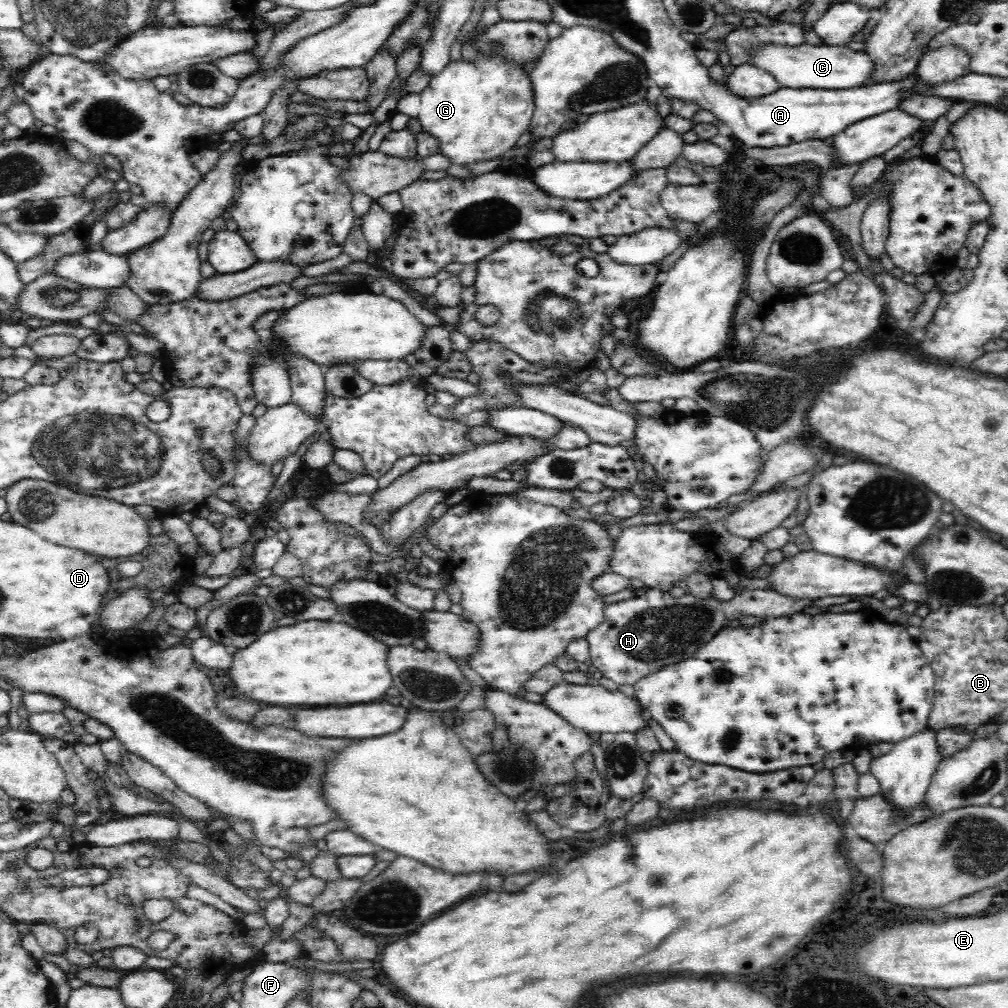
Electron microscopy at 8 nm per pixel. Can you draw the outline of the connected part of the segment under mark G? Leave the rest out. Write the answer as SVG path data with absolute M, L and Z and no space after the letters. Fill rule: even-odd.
M478 56L474 62L449 61L436 76L432 76L429 85L419 95L419 111L415 118L422 125L422 130L433 135L439 142L439 153L456 164L470 162L488 162L516 145L518 138L529 129L535 110L534 85L526 76L520 62L504 64L502 60Z

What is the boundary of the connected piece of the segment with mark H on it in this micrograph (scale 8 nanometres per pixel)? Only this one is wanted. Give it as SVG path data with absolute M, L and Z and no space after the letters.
M648 588L637 597L605 605L602 622L588 631L585 639L589 644L592 668L598 668L604 678L618 686L634 686L641 677L694 656L694 651L716 636L730 620L740 620L742 616L798 613L813 601L770 589L741 591L731 600L718 601L714 595L702 599L689 592L676 598L668 591Z

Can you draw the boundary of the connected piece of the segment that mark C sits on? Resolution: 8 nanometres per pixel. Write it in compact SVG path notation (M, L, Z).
M768 44L758 52L752 51L748 64L770 72L784 88L816 88L824 90L851 89L868 84L876 61L868 52L853 51L847 44L842 46L812 46L799 44L798 47L784 47Z

